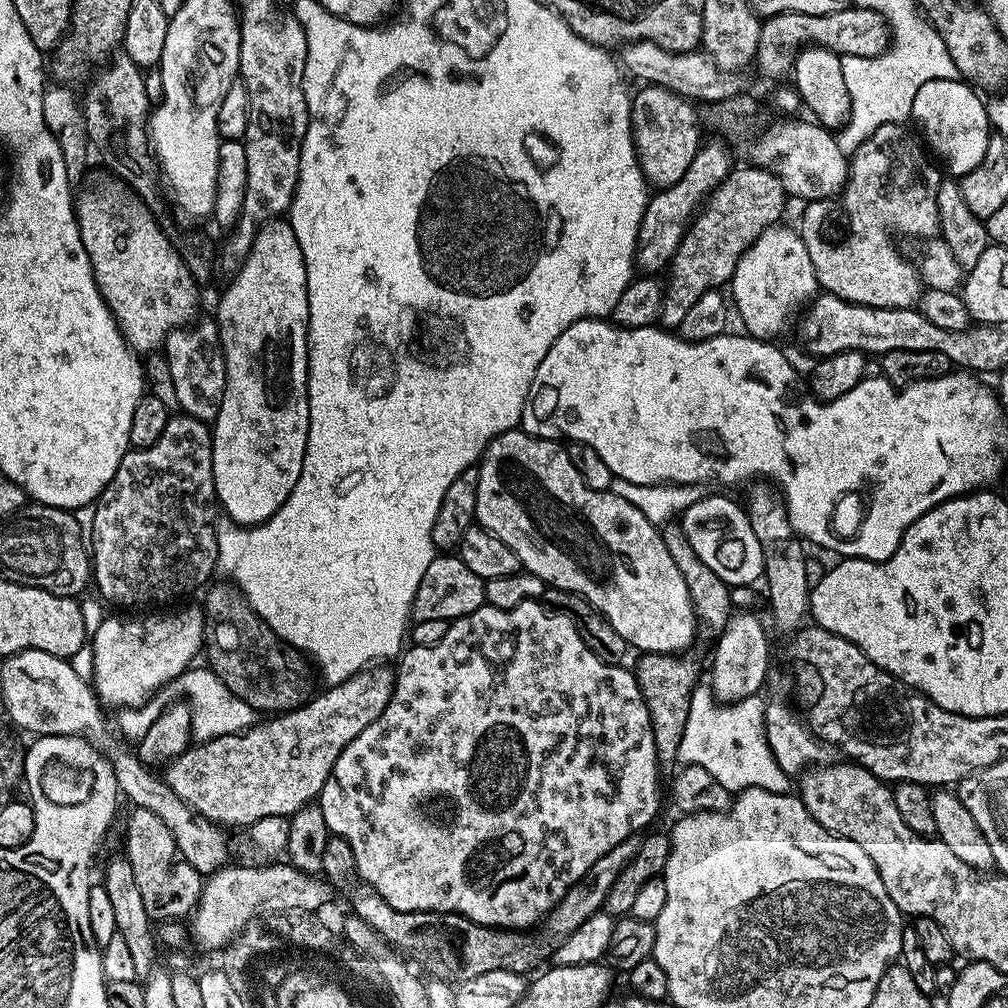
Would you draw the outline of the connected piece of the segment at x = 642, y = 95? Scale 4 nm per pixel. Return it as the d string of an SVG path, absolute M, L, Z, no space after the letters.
M656 84L641 89L640 93L637 91L632 97L632 137L636 143L636 156L640 160L640 168L644 172L644 177L648 179L649 185L657 189L669 188L686 174L686 170L690 170L690 162L694 162L698 150L702 147L702 139L700 140L702 120L701 117L700 120L696 117L696 112L692 109L695 107L677 92L660 88Z

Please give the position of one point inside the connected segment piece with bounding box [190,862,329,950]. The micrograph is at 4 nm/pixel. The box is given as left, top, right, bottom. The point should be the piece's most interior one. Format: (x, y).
(230, 898)

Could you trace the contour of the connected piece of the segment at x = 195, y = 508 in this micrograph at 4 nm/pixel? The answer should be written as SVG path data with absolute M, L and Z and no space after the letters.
M172 414L169 415L168 421L166 422L166 430L162 430L162 438L158 438L158 442L154 442L149 446L149 448L142 448L139 450L130 450L122 458L122 462L118 466L118 470L114 474L114 478L109 482L108 487L104 489L104 492L100 496L99 500L96 501L94 505L94 511L96 513L92 516L92 536L90 532L90 548L91 556L90 563L92 566L92 576L94 577L94 588L101 592L108 600L113 600L116 604L121 604L124 608L132 608L128 610L144 610L147 604L160 604L156 606L164 606L167 600L176 600L179 596L184 596L187 592L192 592L195 588L203 589L205 585L213 579L212 571L215 573L217 571L218 565L216 559L218 558L218 542L216 541L216 525L218 523L218 501L216 499L216 491L214 490L214 474L212 473L212 433L210 431L209 425L203 420L196 420L192 416L186 416L183 414Z

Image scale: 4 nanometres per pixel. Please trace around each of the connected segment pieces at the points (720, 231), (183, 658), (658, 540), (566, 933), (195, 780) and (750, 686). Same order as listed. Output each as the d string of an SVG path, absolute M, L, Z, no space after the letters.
M737 167L708 197L688 227L672 263L666 269L664 301L659 323L665 329L679 329L682 318L702 294L723 289L731 281L742 254L766 229L781 223L780 215L790 203L780 177L770 170Z
M199 607L196 608L180 608L177 612L164 612L168 610L160 610L157 616L144 616L148 614L132 614L129 620L123 620L120 616L108 616L105 618L104 621L101 622L97 628L94 628L94 631L91 633L90 636L90 651L94 654L94 664L93 664L93 678L90 681L96 695L99 697L101 705L107 706L109 709L110 707L114 708L113 710L121 710L125 708L137 708L139 709L143 705L147 705L149 701L152 699L151 696L155 694L156 691L159 690L163 684L170 685L173 682L178 681L180 676L183 675L185 671L189 668L193 667L194 661L192 660L195 658L196 655L201 655L202 649L205 647L206 644L206 621L204 619L204 613L201 611Z
M523 430L503 432L501 436L494 437L489 442L488 449L484 451L478 467L480 473L476 487L475 523L479 527L485 528L490 534L494 534L494 538L502 538L502 542L506 542L506 546L510 546L510 550L514 550L514 554L518 554L523 571L532 572L538 578L542 578L545 585L551 586L553 589L561 592L573 592L575 596L580 596L586 602L593 604L608 619L610 626L614 626L614 630L618 630L618 634L622 634L622 638L626 638L626 642L631 644L637 653L657 652L663 656L670 656L689 651L688 647L691 646L696 632L698 633L698 621L690 598L690 590L686 586L686 578L682 578L682 573L678 570L674 558L670 558L670 550L666 550L666 542L661 529L657 525L651 524L646 518L646 514L642 514L642 510L630 506L630 502L626 502L626 498L618 498L610 490L599 492L586 486L586 482L582 482L582 474L578 474L567 447L563 443L554 440L538 440Z
M329 835L326 851L322 853L320 872L340 888L356 883L348 892L352 899L351 911L362 918L366 926L376 931L377 936L386 944L407 957L413 956L420 963L428 964L433 973L449 981L459 982L478 978L478 974L486 974L486 970L510 970L528 974L531 968L539 969L558 950L558 946L562 946L562 942L566 942L566 938L570 938L570 934L574 934L574 930L578 930L578 926L590 918L590 914L604 908L610 886L618 882L618 874L622 874L622 870L626 870L628 863L638 854L641 843L639 835L628 836L618 846L614 846L614 850L606 850L606 854L602 854L602 858L598 858L598 862L594 862L594 866L590 866L590 870L586 870L586 874L582 874L574 886L570 886L568 893L552 907L541 923L535 925L534 930L488 928L470 918L459 916L457 912L394 910L394 906L386 903L368 884L357 882L354 850L350 850L350 842L340 836Z
M373 666L363 672L346 678L346 682L325 687L321 696L311 699L292 709L271 718L261 719L242 732L229 736L219 736L213 740L201 740L188 747L181 756L168 761L166 783L170 791L187 808L197 812L210 824L218 824L225 829L251 826L268 815L291 817L299 808L313 803L319 797L326 778L338 762L338 754L370 726L382 714L396 688L395 671L388 666Z
M740 610L728 619L728 625L719 633L716 649L712 652L712 681L710 687L717 700L733 704L744 698L757 695L768 676L768 636L764 633L764 624L755 616L755 611Z

